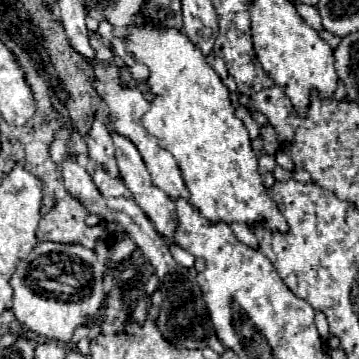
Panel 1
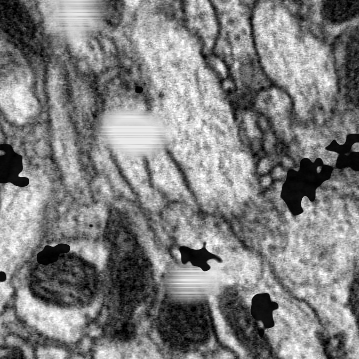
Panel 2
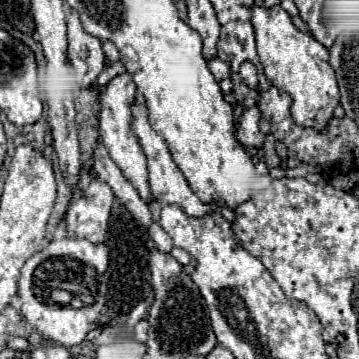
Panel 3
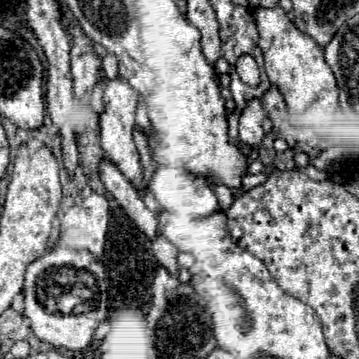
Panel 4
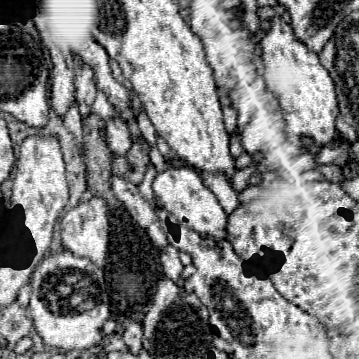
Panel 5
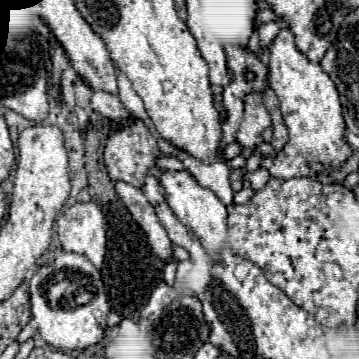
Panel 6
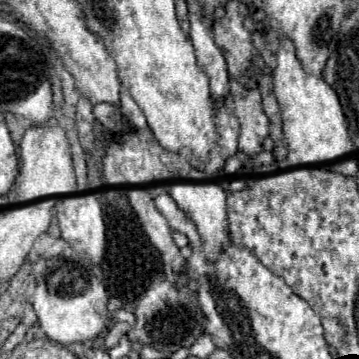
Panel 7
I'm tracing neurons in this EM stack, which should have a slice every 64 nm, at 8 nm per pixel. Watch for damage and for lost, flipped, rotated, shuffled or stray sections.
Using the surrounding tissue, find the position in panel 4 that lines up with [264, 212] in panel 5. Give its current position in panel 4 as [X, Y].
[260, 203]

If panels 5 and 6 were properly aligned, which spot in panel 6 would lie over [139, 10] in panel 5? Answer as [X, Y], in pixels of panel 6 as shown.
[136, 6]

